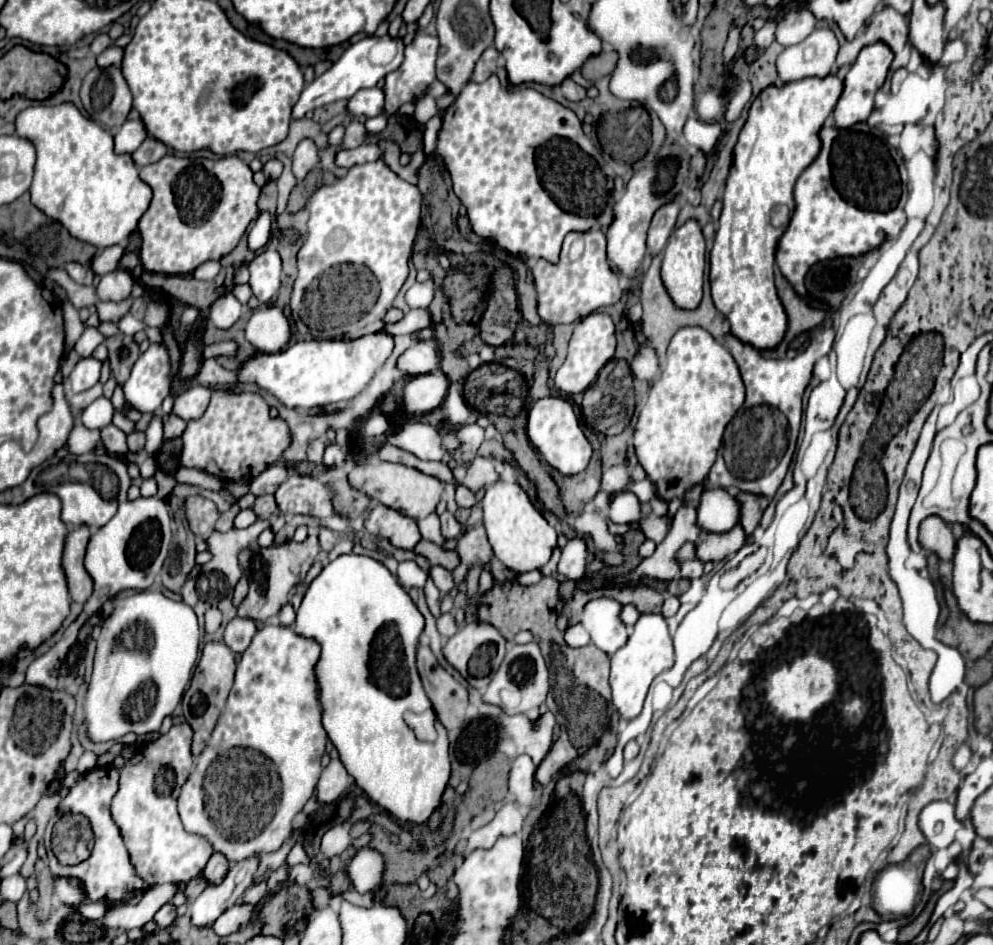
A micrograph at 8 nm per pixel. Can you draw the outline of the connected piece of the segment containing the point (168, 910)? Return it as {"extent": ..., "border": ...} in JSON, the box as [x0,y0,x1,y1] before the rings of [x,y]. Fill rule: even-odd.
{"extent":[154,902,176,928],"border":[[[172,902],[164,904],[156,916],[154,916],[154,922],[160,926],[160,928],[168,928],[172,922],[174,922],[174,916],[176,916],[176,906]]]}

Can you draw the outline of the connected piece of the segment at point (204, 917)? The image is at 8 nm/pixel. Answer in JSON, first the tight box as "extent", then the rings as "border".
{"extent":[190,856,260,926],"border":[[[248,856],[246,860],[232,864],[230,872],[222,884],[210,884],[190,906],[190,918],[194,926],[212,926],[216,918],[230,908],[252,884],[256,870],[260,866],[258,856]]]}

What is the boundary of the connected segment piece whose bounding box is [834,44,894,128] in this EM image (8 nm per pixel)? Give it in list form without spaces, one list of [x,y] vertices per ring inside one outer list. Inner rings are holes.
[[[872,44],[872,46],[866,46],[860,50],[856,62],[852,64],[852,68],[846,74],[842,96],[834,108],[834,122],[838,128],[850,128],[858,122],[868,120],[868,116],[874,108],[874,94],[884,84],[892,58],[894,58],[894,54],[890,52],[890,48],[886,48],[886,44]]]

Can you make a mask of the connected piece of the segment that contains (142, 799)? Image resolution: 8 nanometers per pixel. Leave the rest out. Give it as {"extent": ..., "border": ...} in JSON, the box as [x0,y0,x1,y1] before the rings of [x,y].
{"extent":[112,722,214,888],"border":[[[186,722],[174,724],[158,740],[136,750],[128,766],[120,770],[120,790],[112,800],[112,818],[146,888],[164,882],[188,882],[204,870],[208,858],[214,854],[210,842],[204,836],[186,832],[178,816],[178,792],[186,784],[194,762],[190,742],[192,728]]]}

